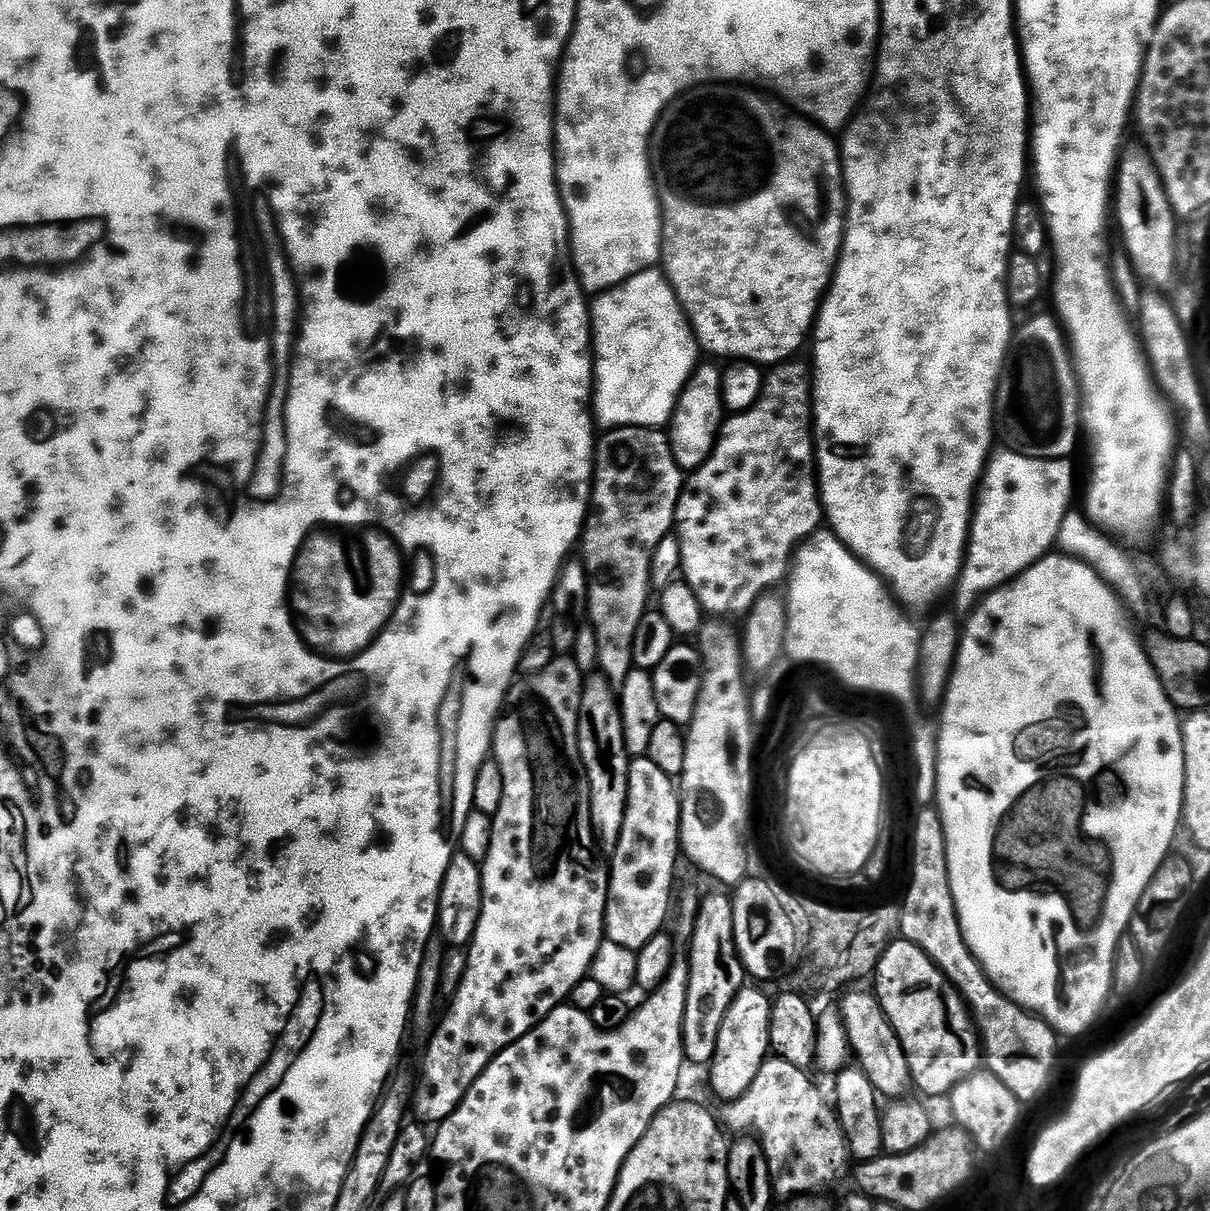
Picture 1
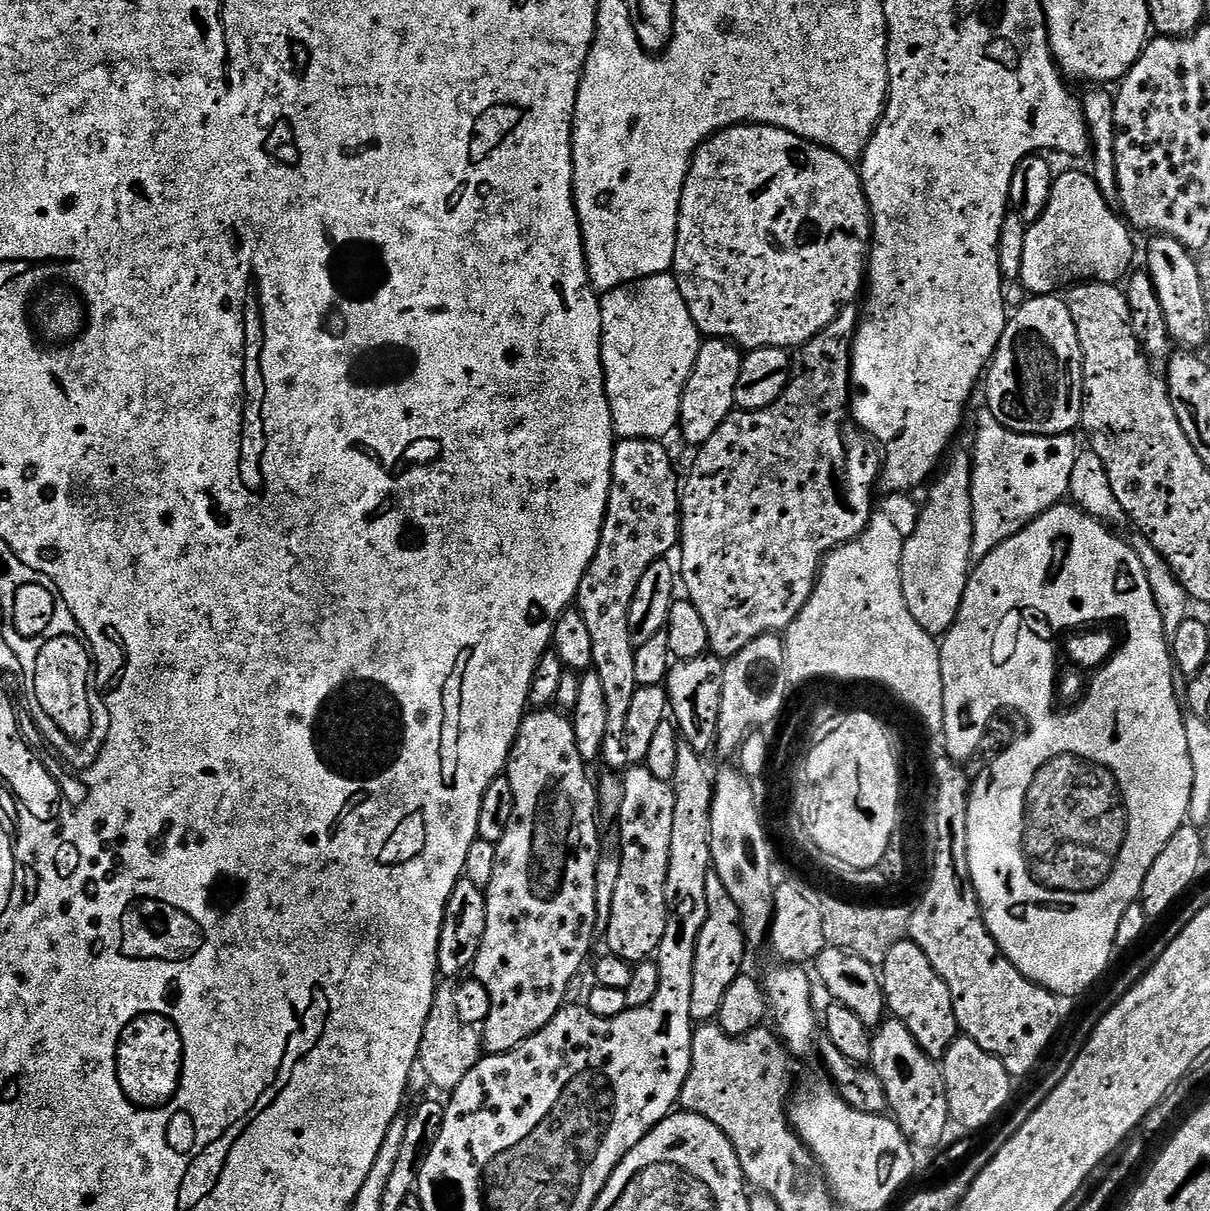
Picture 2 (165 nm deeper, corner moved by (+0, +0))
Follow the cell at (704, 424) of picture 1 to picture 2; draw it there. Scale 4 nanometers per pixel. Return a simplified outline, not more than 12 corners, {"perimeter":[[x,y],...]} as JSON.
{"perimeter":[[731,340],[701,343],[678,432],[699,446],[736,408],[743,361]]}

